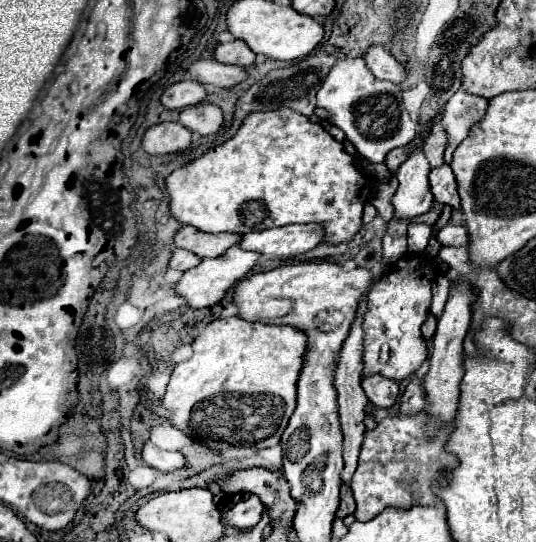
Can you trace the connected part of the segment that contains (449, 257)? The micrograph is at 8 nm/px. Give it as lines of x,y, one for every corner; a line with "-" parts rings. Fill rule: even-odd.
441,248
437,258
439,258
441,262
449,264
451,268
455,268
459,274
473,272
473,270
469,268
469,260
467,260
467,248

